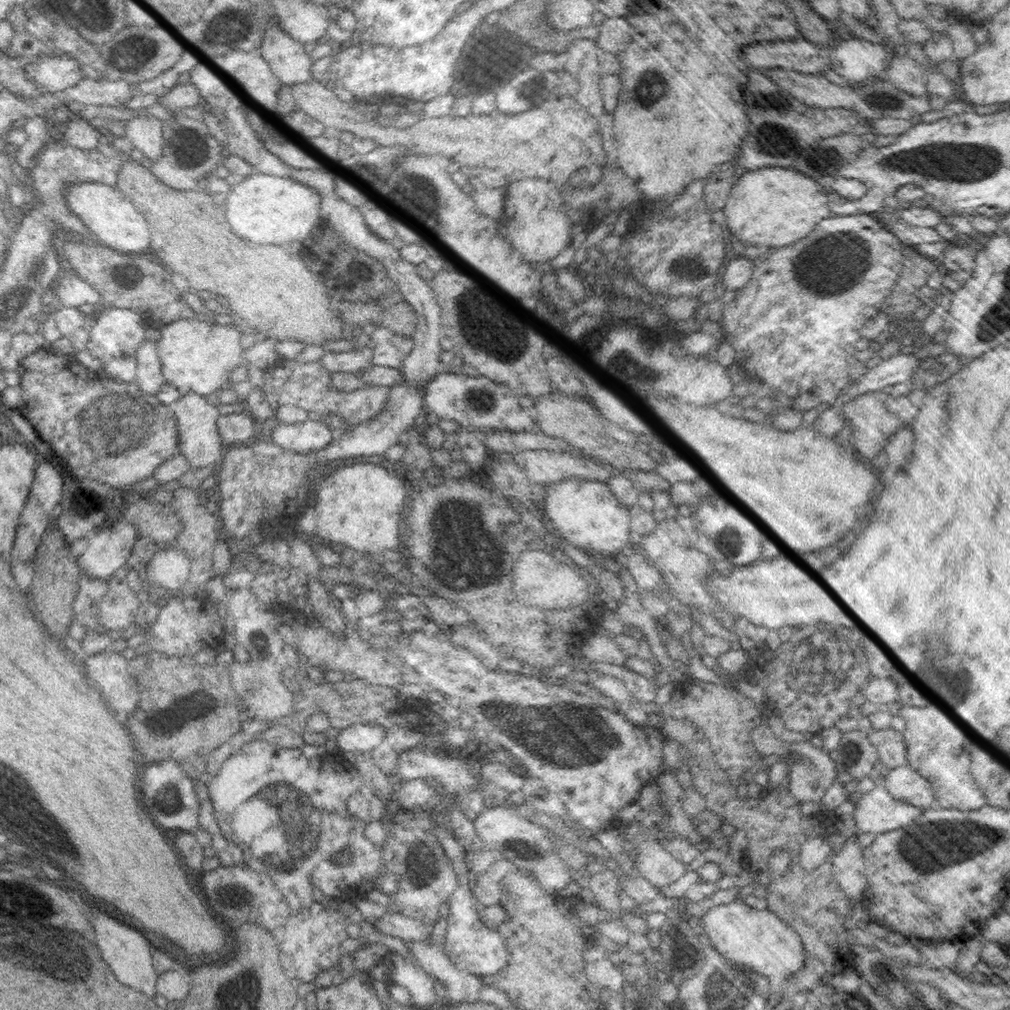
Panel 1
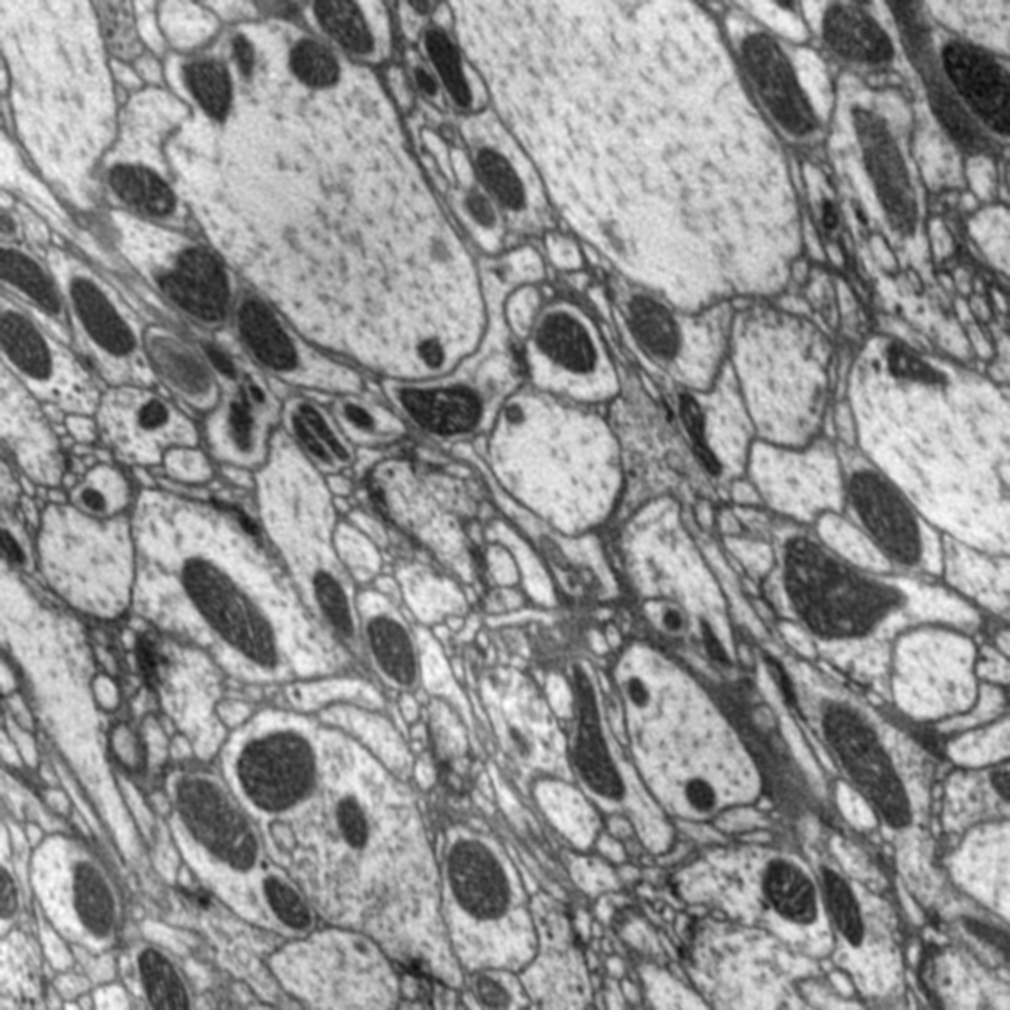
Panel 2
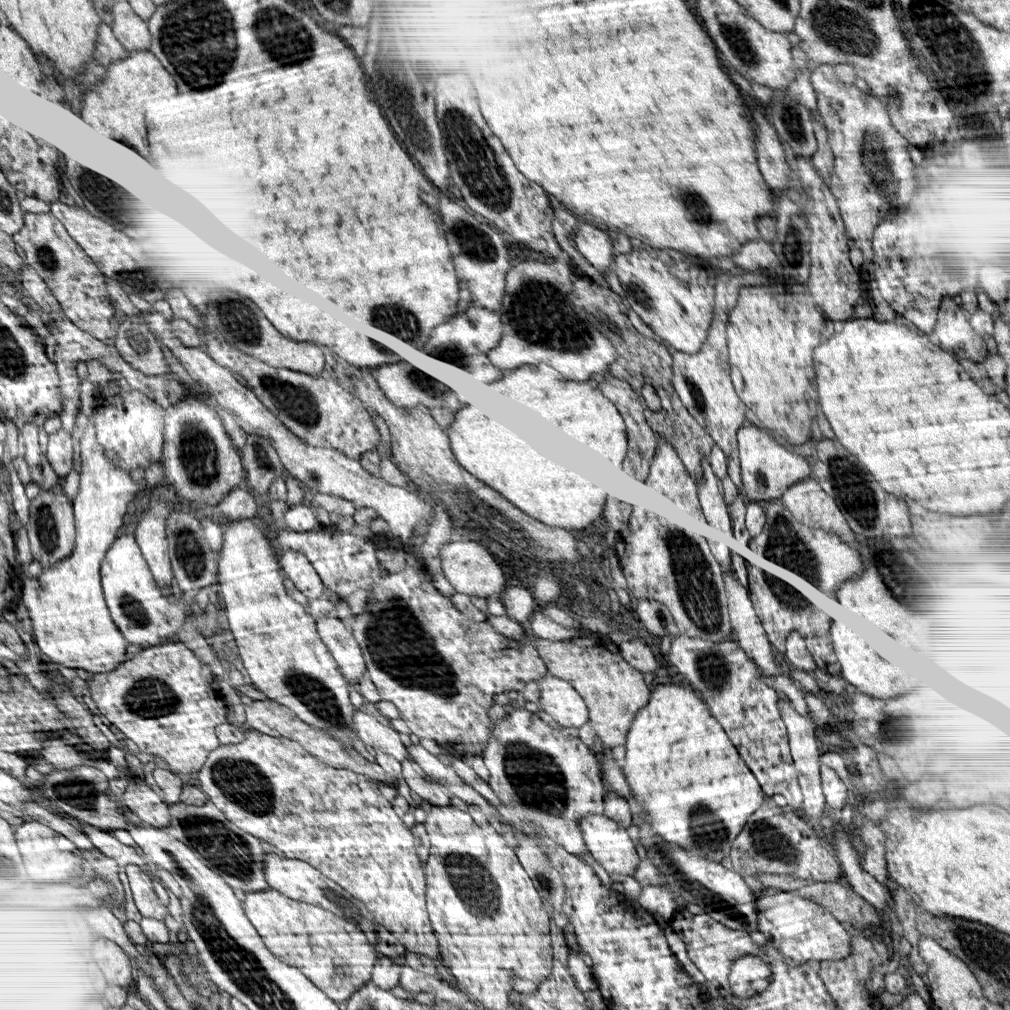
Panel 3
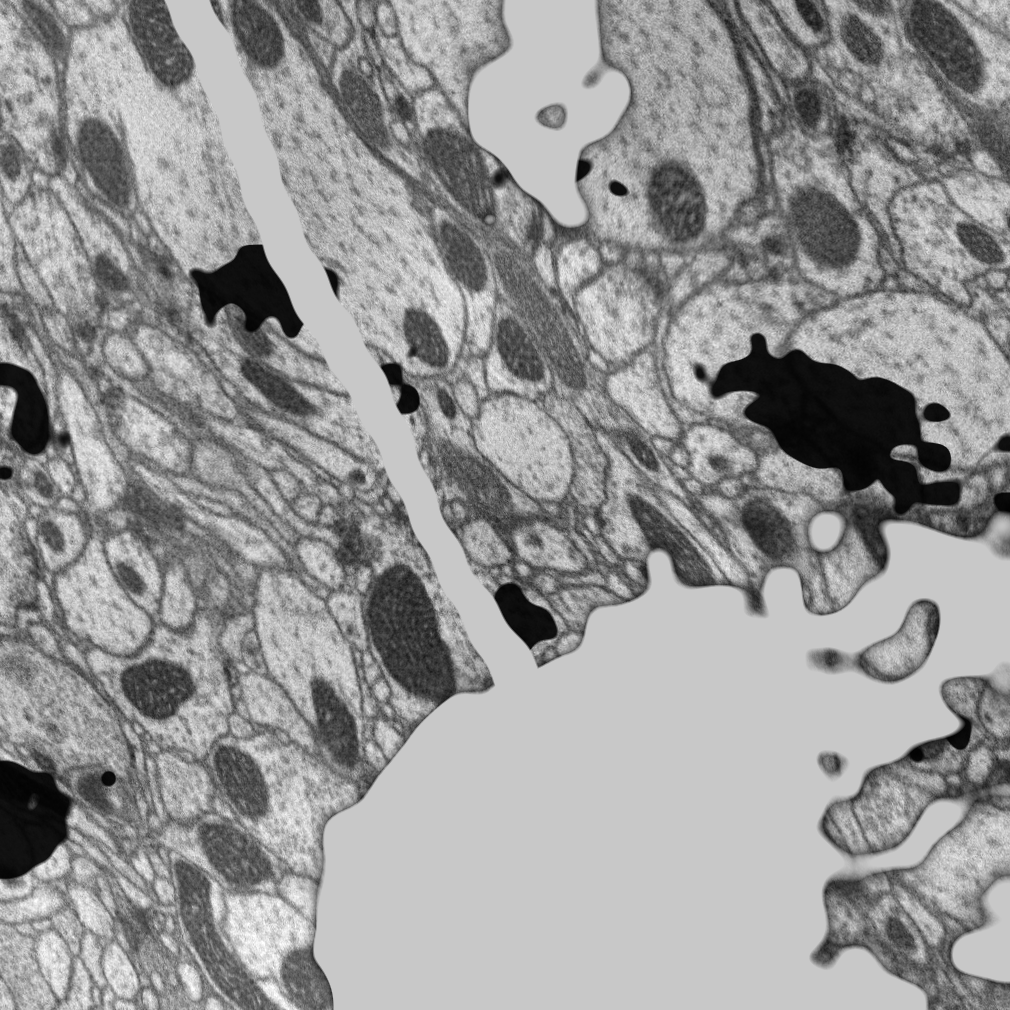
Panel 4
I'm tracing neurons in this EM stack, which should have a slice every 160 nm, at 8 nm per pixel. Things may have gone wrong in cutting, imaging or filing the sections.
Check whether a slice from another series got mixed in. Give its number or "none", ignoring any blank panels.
1

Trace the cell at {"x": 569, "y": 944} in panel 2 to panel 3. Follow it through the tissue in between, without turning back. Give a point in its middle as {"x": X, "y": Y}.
{"x": 561, "y": 992}

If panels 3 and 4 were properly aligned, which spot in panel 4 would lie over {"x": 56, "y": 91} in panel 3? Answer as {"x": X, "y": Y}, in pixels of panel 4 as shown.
{"x": 50, "y": 69}

